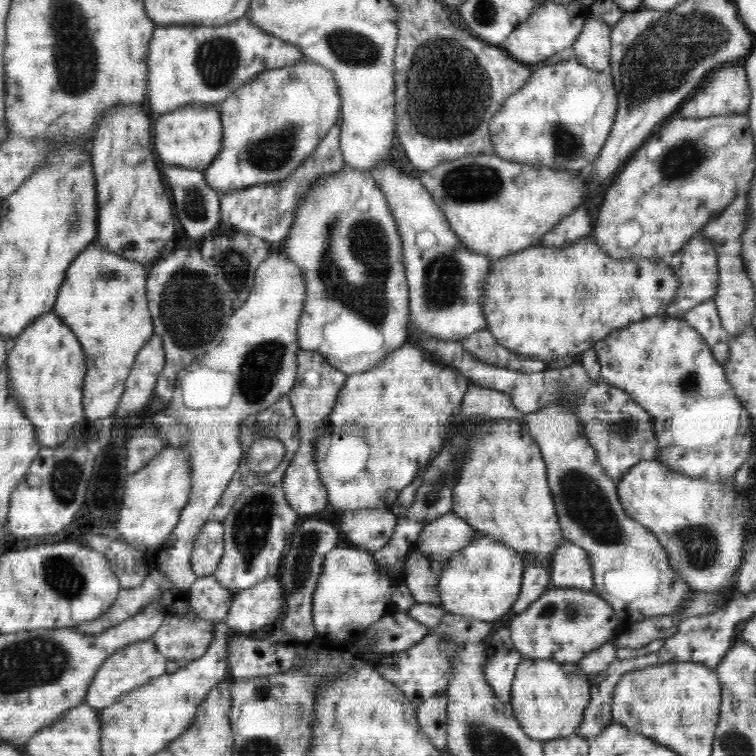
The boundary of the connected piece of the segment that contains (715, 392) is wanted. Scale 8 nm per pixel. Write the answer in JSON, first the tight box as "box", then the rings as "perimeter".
{"box":[592,315,754,483],"perimeter":[[[661,315],[631,323],[626,328],[610,332],[592,348],[601,364],[602,381],[628,392],[652,415],[653,431],[659,448],[655,460],[686,476],[715,483],[724,479],[734,480],[744,461],[752,459],[750,452],[754,448],[754,438],[748,429],[748,411],[733,392],[723,365],[715,359],[708,343],[683,318]]]}

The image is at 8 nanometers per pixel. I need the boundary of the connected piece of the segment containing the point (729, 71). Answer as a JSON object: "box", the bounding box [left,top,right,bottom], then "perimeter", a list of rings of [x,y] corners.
{"box":[682,63,751,118],"perimeter":[[[744,63],[716,68],[698,94],[682,108],[682,116],[704,118],[712,115],[746,114],[751,88]]]}

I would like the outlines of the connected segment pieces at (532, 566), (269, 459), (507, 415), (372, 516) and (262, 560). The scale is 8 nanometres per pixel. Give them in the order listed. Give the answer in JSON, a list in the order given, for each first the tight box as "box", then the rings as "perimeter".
[{"box":[511,559,550,615],"perimeter":[[[526,559],[520,594],[514,601],[511,614],[517,615],[524,612],[532,602],[538,600],[550,587],[549,567],[544,564],[532,563],[533,559]]]},{"box":[245,437,286,474],"perimeter":[[[262,437],[255,440],[245,456],[245,466],[256,474],[274,470],[282,458],[286,447],[275,438]]]},{"box":[453,383,525,424],"perimeter":[[[474,383],[467,388],[453,424],[462,420],[522,420],[525,413],[513,405],[513,399],[502,392],[482,388]]]},{"box":[338,510,397,552],"perimeter":[[[391,510],[344,511],[338,530],[339,534],[344,535],[344,540],[349,542],[349,546],[374,552],[388,544],[397,526],[397,519]]]},{"box":[213,483,299,595],"perimeter":[[[260,483],[246,488],[221,521],[224,550],[213,572],[216,580],[235,595],[238,591],[255,587],[263,580],[278,577],[286,540],[292,536],[299,515],[288,504],[282,487]]]}]

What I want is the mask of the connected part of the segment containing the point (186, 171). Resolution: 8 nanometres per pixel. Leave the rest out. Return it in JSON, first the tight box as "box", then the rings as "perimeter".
{"box":[162,166,221,241],"perimeter":[[[162,166],[164,178],[167,180],[173,194],[173,204],[178,220],[188,241],[204,241],[213,236],[214,228],[221,223],[221,193],[212,189],[206,183],[204,173],[191,168]]]}

